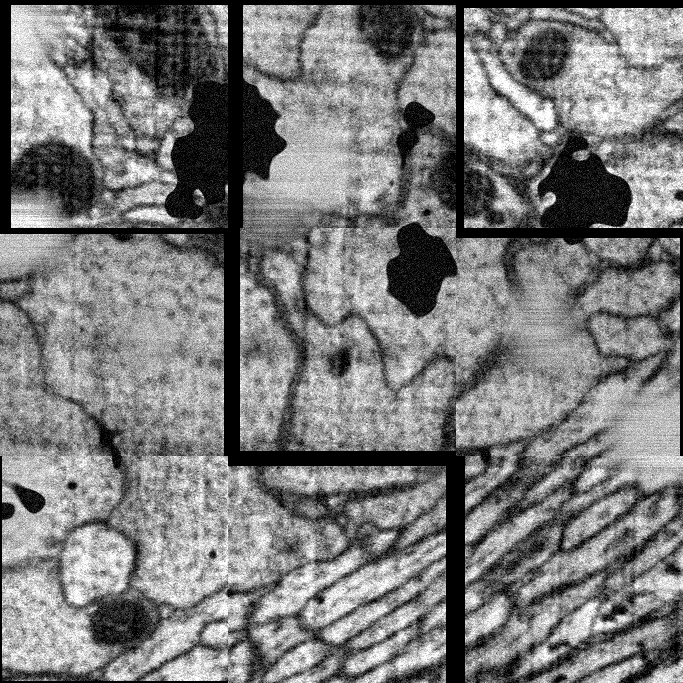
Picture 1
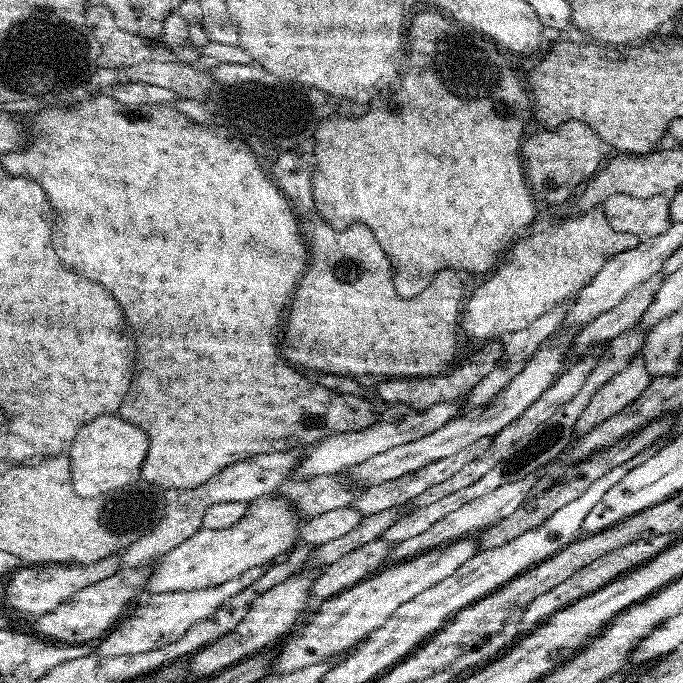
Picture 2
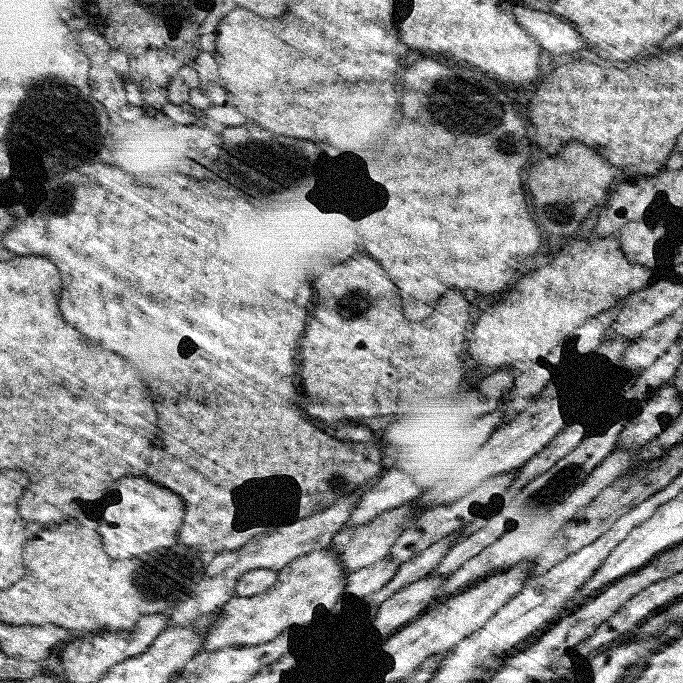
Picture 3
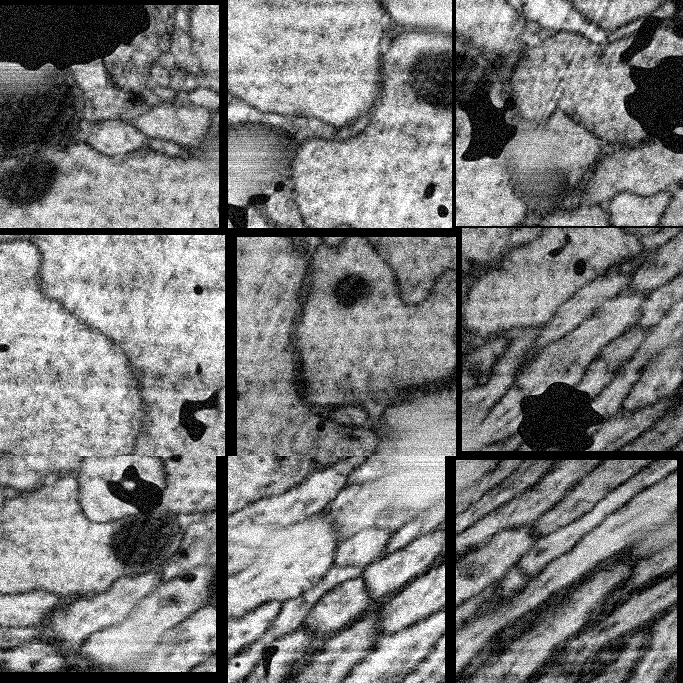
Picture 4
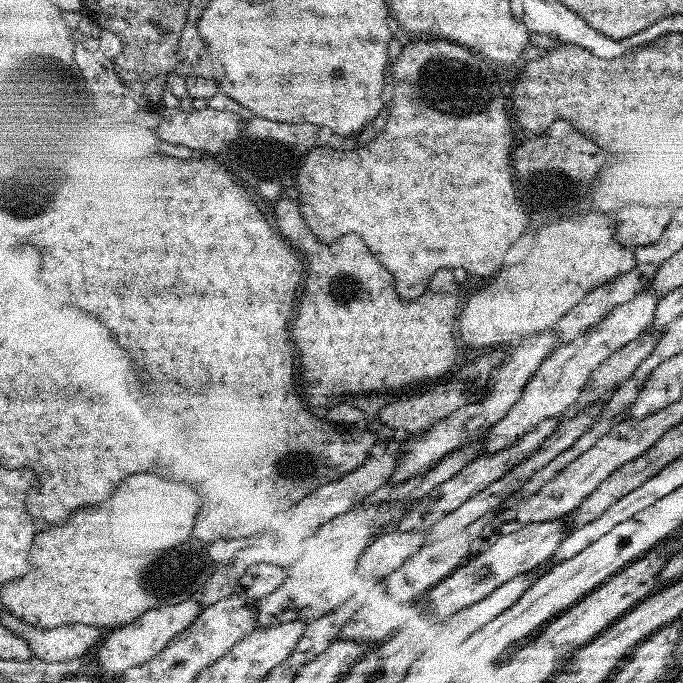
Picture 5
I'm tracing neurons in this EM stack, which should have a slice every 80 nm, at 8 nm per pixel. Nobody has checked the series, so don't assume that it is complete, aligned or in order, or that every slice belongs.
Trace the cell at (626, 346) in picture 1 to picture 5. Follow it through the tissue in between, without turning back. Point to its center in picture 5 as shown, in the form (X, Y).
(637, 224)

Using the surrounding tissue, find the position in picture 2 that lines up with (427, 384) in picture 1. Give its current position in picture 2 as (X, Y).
(436, 301)

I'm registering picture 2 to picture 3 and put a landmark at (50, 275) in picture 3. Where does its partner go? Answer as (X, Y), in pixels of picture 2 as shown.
(37, 195)

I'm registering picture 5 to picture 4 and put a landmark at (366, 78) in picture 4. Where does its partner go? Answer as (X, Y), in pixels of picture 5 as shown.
(375, 92)

